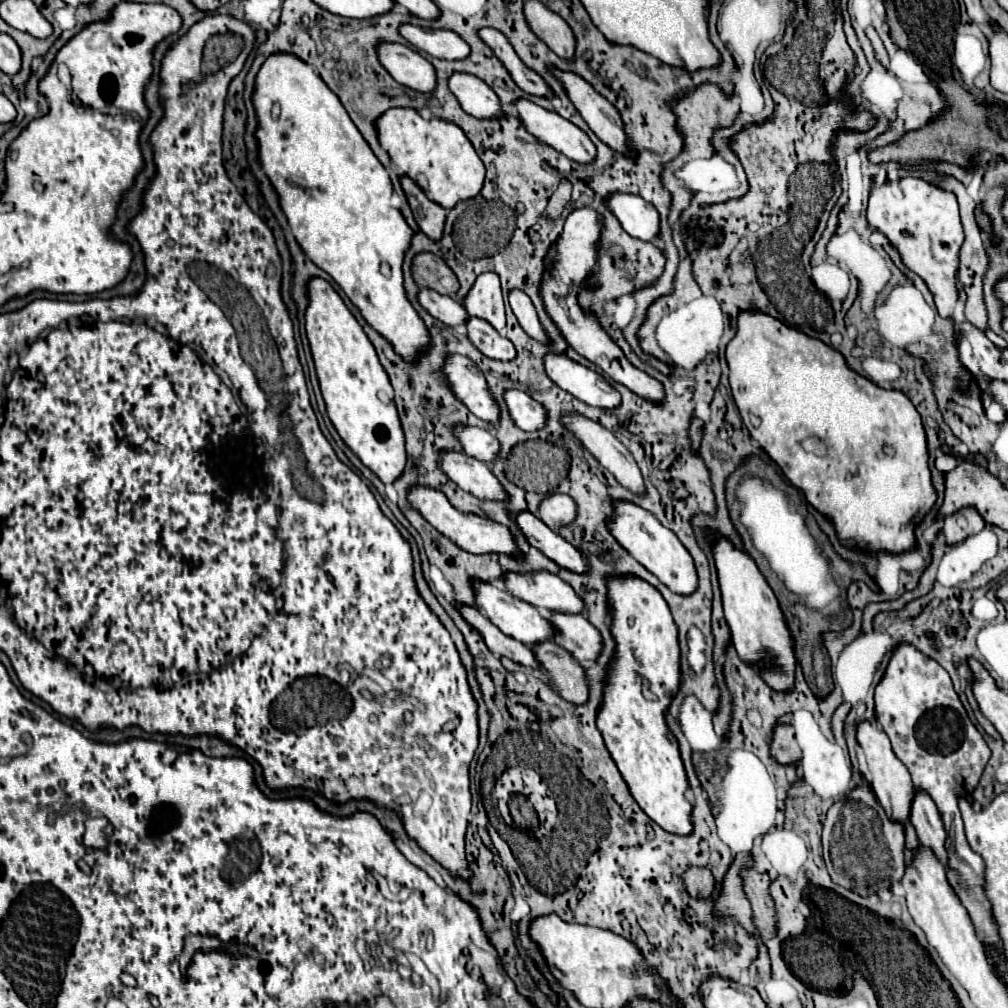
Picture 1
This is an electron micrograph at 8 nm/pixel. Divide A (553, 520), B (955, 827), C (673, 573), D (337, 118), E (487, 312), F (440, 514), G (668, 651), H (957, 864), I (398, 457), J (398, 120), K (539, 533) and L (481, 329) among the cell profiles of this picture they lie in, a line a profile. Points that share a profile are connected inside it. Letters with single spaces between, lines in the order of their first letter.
A
B H
C
D
E
F
G
I
J
K
L

